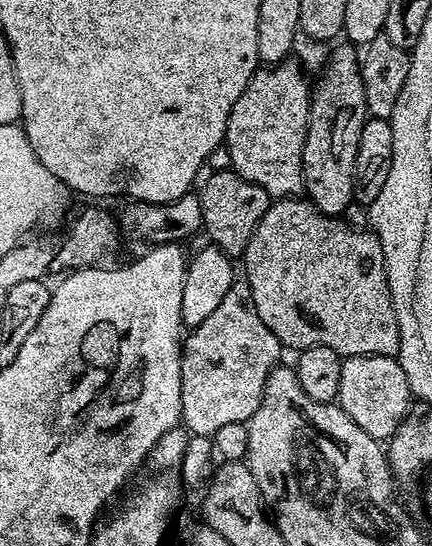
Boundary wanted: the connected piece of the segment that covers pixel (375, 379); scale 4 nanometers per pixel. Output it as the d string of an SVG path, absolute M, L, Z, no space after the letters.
M352 356L342 359L340 368L340 392L336 399L343 412L368 436L379 440L388 440L400 428L404 416L410 411L412 395L408 376L404 376L404 368L398 363L397 357L388 356Z

